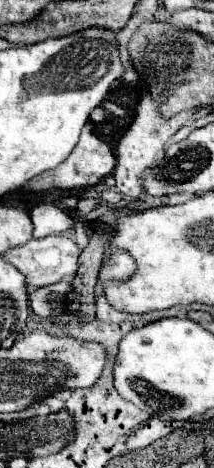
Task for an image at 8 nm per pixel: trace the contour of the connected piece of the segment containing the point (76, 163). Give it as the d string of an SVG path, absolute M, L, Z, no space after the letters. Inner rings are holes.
M86 125L82 129L80 141L72 149L72 153L66 157L66 161L62 165L50 169L50 171L44 171L44 173L32 177L24 185L24 189L26 191L50 191L50 189L78 189L78 187L96 185L100 179L104 179L106 175L112 173L114 165L116 165L116 157L112 153L112 149L92 133L92 125Z

